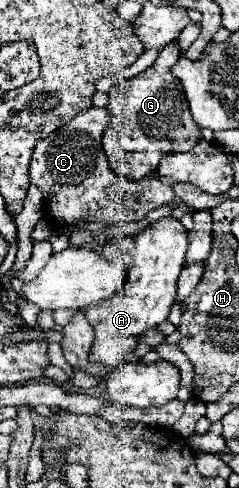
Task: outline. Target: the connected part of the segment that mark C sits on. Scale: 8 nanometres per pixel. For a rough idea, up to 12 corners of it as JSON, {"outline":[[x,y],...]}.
{"outline":[[90,107],[36,143],[44,217],[128,223],[174,201],[112,173]]}

